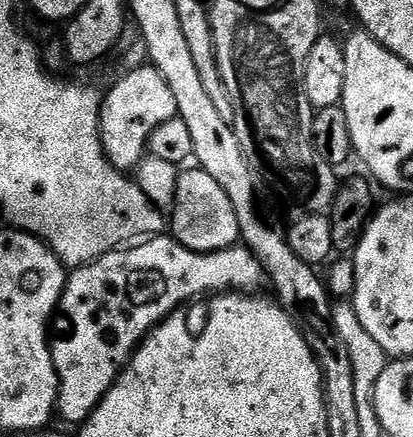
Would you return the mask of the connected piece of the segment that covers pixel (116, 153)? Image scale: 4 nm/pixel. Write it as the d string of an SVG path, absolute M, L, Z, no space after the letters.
M143 64L137 70L132 70L129 74L124 74L112 87L109 88L108 94L103 95L100 104L100 139L104 145L104 154L112 161L117 170L132 172L139 167L148 148L150 136L166 120L177 117L176 105L174 104L174 95L170 93L170 88L166 80L162 80L162 72L158 72L151 64Z

